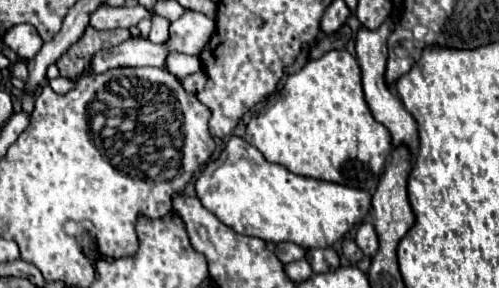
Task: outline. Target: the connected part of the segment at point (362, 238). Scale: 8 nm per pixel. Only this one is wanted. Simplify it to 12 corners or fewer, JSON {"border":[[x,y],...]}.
{"border":[[371,222],[357,228],[357,246],[365,256],[377,252],[377,232]]}

